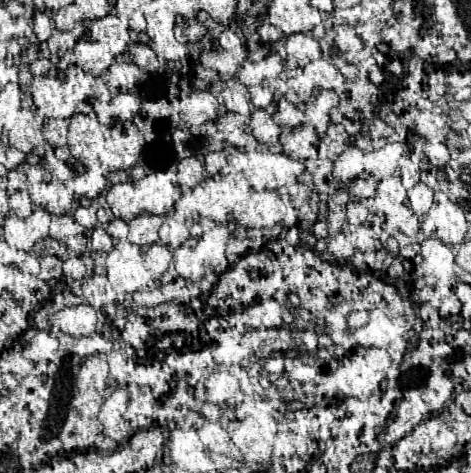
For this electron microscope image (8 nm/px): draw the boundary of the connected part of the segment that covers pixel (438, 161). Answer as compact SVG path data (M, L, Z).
M446 137L440 141L431 141L431 147L428 147L427 158L436 168L445 168L451 158L449 149L445 145Z

